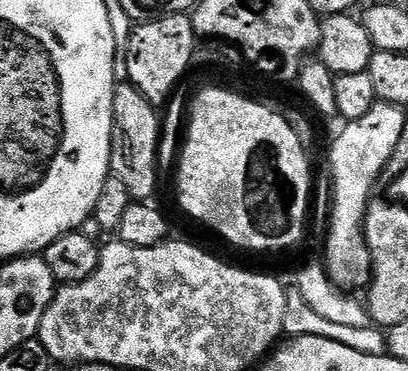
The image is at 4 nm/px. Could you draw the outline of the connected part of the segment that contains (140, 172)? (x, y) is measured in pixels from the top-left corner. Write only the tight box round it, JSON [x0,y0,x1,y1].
[109,82,161,202]

